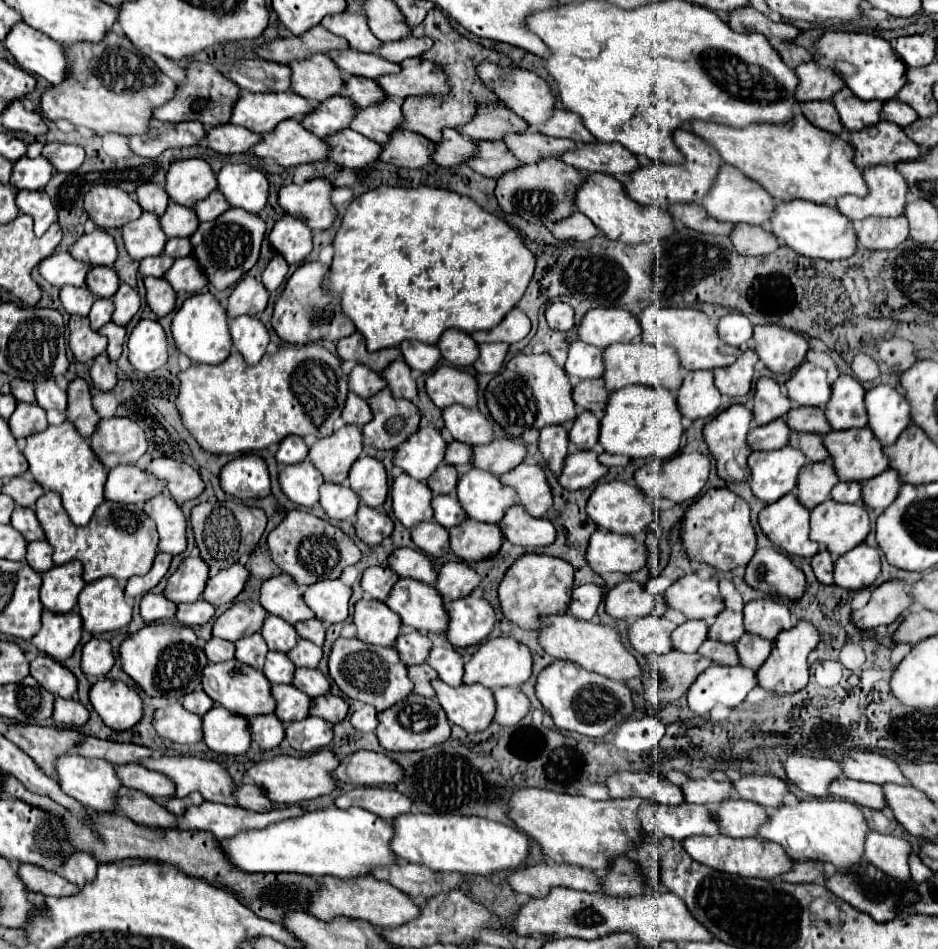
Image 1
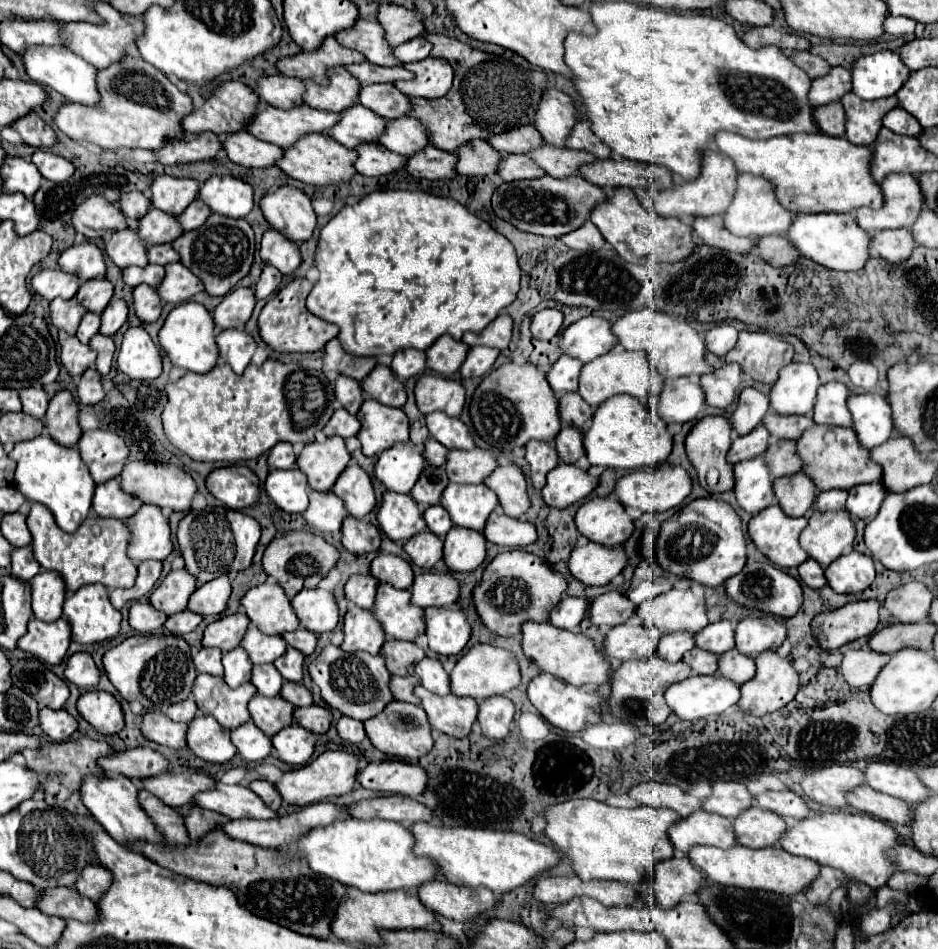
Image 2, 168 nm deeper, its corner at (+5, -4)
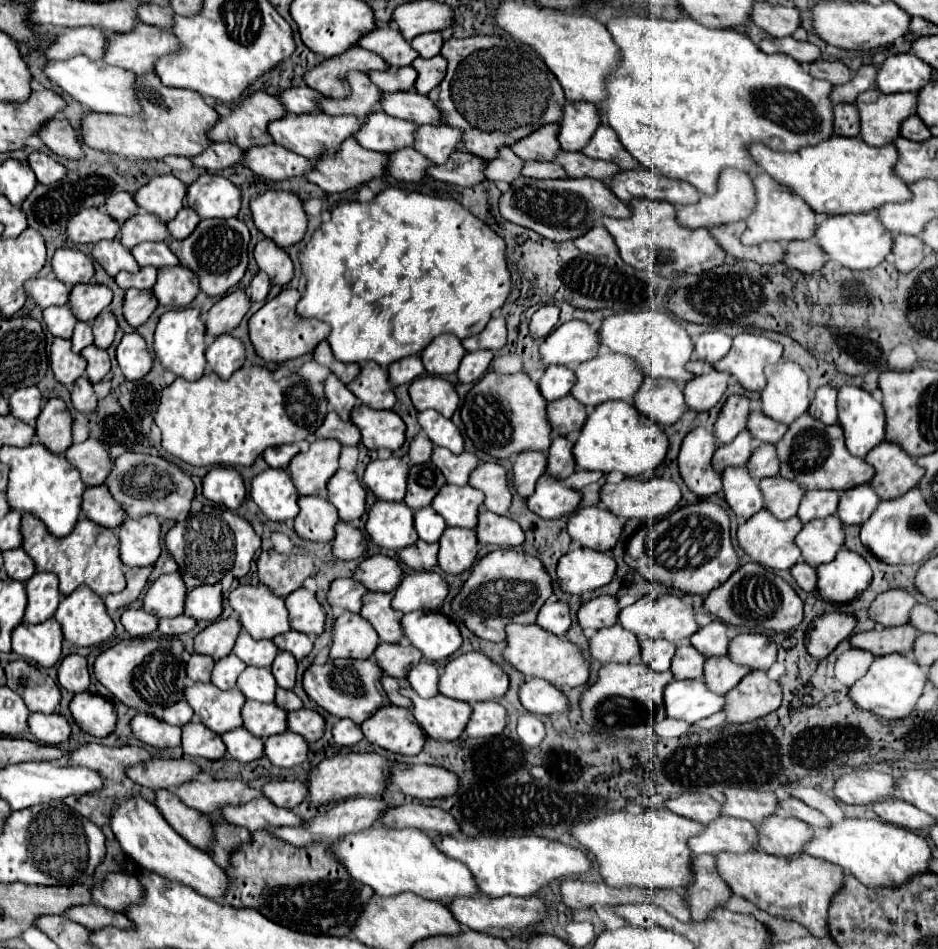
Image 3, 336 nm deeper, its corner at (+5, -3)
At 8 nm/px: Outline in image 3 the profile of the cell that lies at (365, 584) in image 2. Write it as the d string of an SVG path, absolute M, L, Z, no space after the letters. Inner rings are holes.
M335 579L329 585L327 601L331 607L343 607L347 611L359 613L361 609L361 597L367 593L367 589L351 579Z

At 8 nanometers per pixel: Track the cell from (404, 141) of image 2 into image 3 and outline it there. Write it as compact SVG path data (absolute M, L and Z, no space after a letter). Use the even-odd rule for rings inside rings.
M421 125L415 133L413 147L433 163L445 163L461 145L461 129L449 125Z

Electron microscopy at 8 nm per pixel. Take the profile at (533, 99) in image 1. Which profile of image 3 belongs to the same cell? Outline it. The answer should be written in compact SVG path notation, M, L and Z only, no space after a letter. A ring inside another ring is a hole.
M565 103L565 115L559 121L559 143L563 151L581 151L591 133L601 125L597 107L591 103Z

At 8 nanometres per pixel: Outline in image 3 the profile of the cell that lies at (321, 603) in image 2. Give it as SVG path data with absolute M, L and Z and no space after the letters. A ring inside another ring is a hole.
M301 587L293 593L289 593L289 597L285 597L285 607L289 611L291 629L305 633L311 639L315 639L317 635L323 633L325 613L313 591L307 591Z

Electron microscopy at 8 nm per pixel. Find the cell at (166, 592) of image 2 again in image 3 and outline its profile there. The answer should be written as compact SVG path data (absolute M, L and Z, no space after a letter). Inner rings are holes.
M177 571L169 575L161 575L147 589L145 599L143 599L143 609L155 615L157 619L181 615L185 593L187 593L185 583Z

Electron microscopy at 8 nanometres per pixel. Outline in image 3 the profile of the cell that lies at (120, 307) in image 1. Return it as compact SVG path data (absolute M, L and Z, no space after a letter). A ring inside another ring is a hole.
M103 309L93 321L93 337L95 337L93 345L99 349L107 349L113 343L115 331L117 331L117 321L113 313L109 309Z

